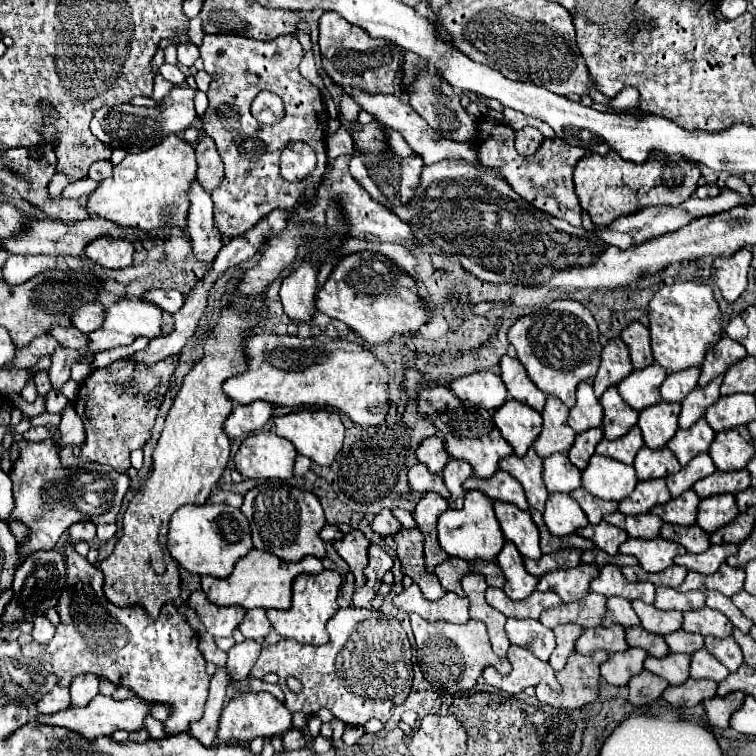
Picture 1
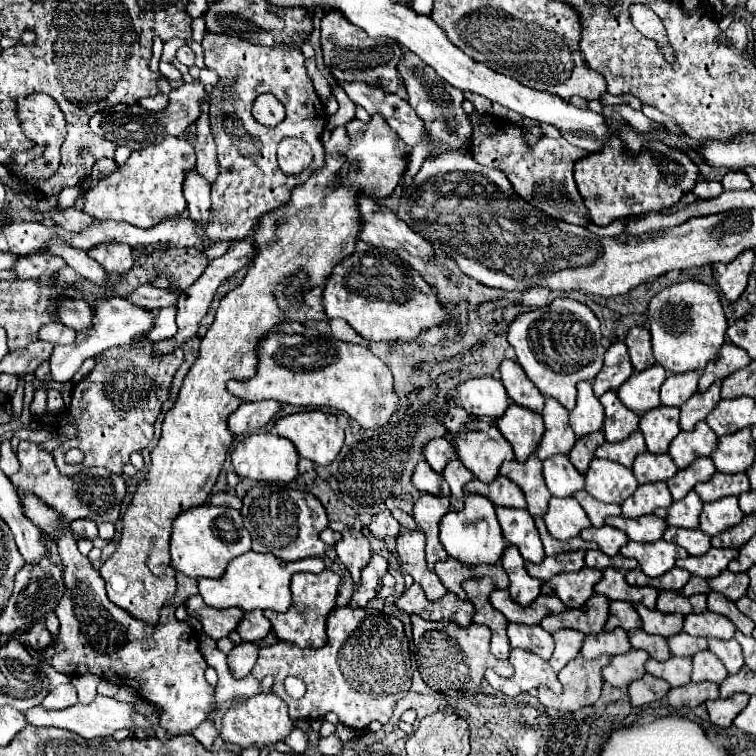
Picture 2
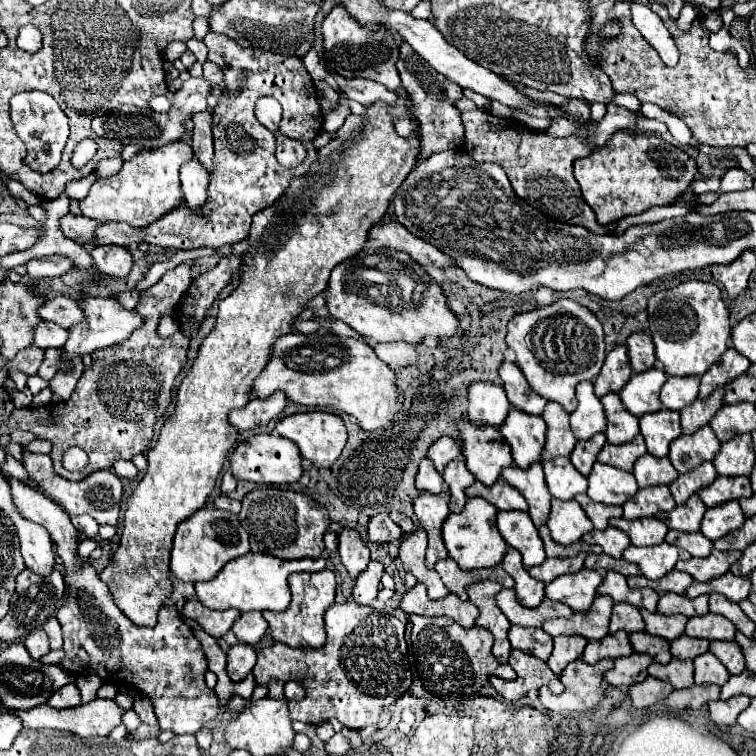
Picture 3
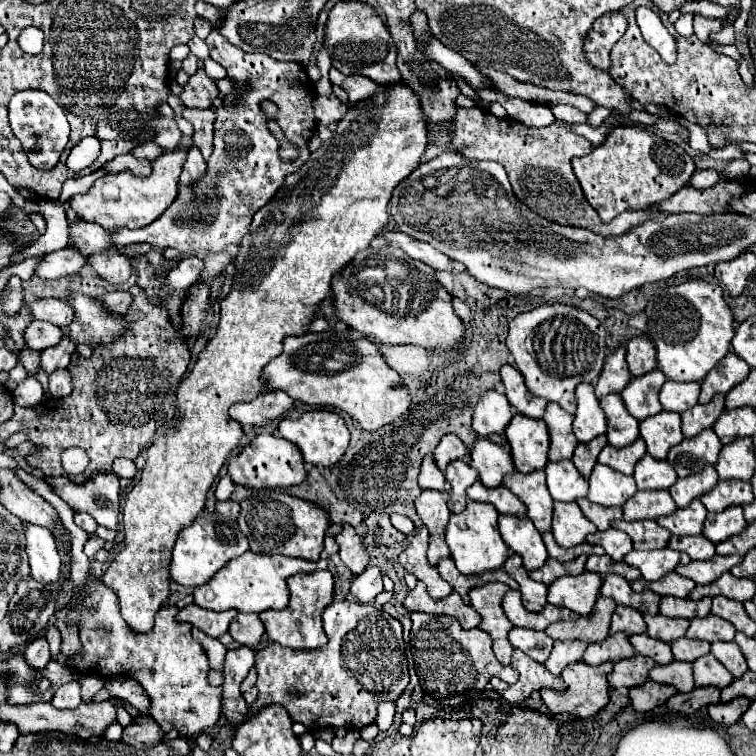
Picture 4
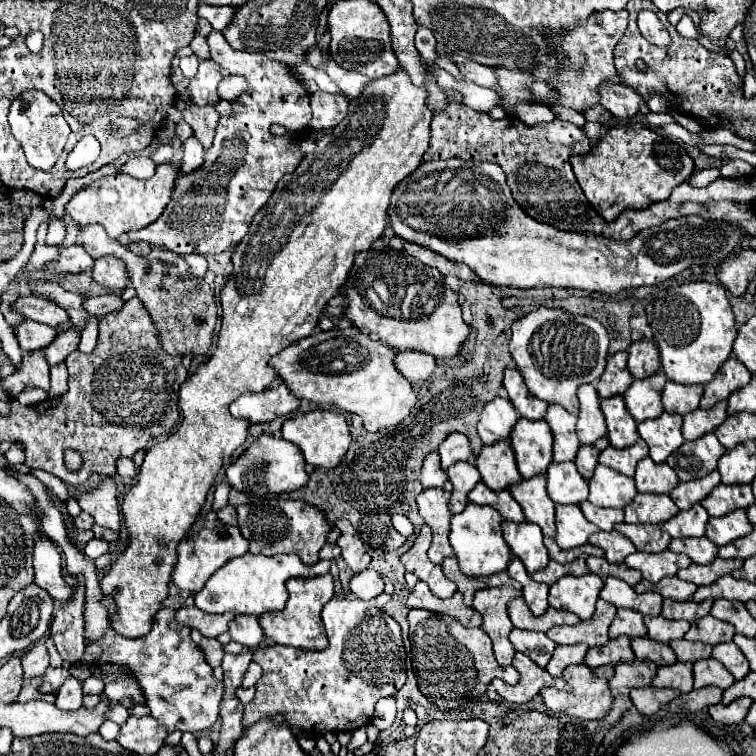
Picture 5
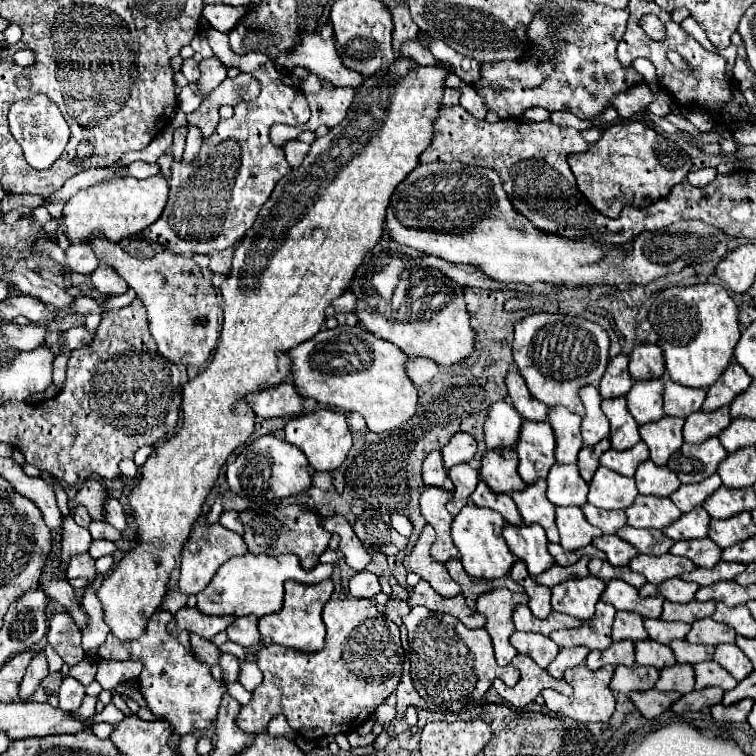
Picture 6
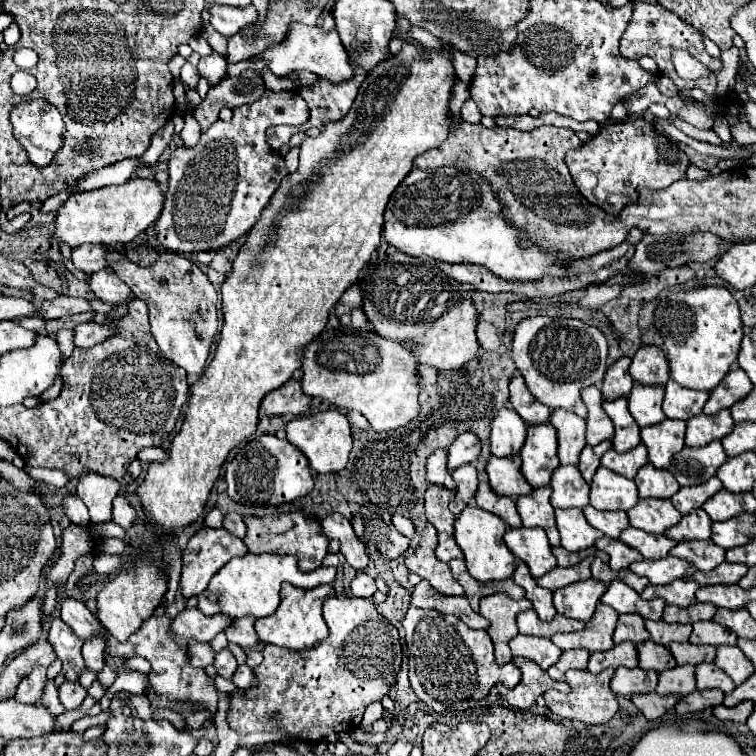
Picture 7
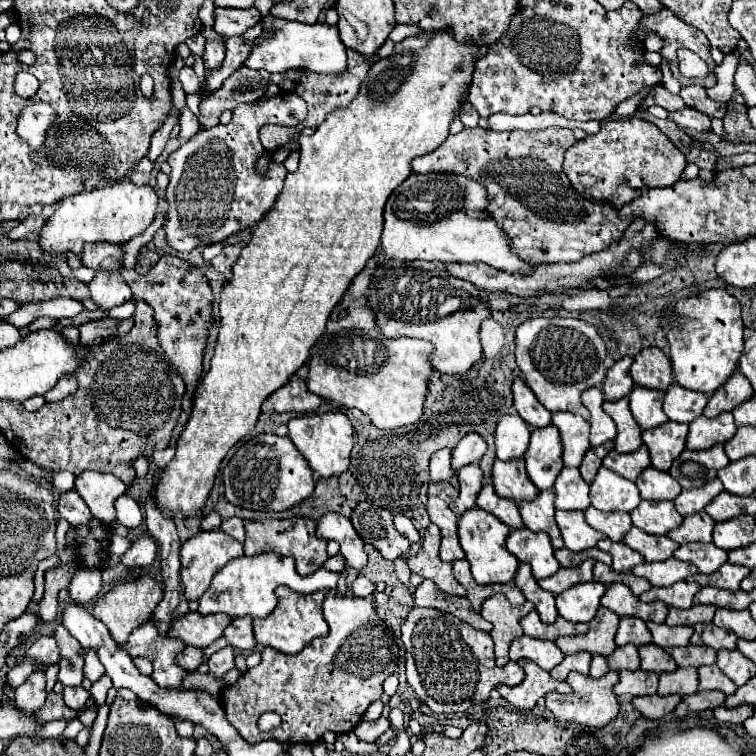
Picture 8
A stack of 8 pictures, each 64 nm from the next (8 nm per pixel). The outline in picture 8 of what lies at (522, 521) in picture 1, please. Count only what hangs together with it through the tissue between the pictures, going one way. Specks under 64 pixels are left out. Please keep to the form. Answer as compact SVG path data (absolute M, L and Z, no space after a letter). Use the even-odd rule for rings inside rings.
M528 528L512 530L510 538L506 540L506 546L508 552L514 554L520 562L532 566L532 574L536 580L552 576L560 568L546 532L532 532Z

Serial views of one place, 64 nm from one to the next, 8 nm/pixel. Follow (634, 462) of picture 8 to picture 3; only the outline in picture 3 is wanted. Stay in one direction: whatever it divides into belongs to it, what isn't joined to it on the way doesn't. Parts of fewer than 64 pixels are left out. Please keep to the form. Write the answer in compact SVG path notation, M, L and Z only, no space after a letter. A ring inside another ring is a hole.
M636 436L632 442L628 444L620 444L620 446L614 446L614 444L606 444L600 454L598 454L598 462L602 464L610 464L610 466L616 466L620 470L626 470L626 472L632 472L632 466L634 462L646 454L646 444L644 444L644 438L642 436Z

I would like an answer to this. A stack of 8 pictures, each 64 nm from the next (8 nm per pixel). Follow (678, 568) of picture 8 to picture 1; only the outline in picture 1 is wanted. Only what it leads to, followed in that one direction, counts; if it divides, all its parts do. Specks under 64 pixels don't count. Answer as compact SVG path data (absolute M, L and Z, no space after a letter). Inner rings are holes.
M628 538L622 546L622 554L632 554L638 558L640 566L646 572L662 572L668 566L674 564L674 556L678 554L680 546L676 542L664 540L664 538L652 538L652 540L642 540L642 538Z

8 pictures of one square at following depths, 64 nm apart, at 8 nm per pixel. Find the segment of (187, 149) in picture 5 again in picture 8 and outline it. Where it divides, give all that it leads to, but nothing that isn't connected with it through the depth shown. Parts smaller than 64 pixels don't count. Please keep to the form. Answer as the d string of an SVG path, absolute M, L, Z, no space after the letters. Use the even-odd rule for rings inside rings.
M184 106L182 110L180 110L180 138L182 140L188 140L190 136L196 136L196 132L198 132L198 118L190 112L190 108L188 106Z

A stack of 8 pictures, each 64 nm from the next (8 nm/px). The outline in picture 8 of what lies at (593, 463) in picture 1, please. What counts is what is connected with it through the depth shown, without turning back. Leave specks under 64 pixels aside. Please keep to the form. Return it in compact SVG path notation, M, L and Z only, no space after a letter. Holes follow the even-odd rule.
M602 466L590 486L590 500L602 512L630 512L640 504L640 494L634 482Z

